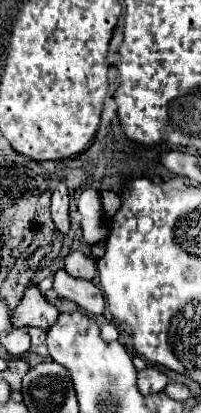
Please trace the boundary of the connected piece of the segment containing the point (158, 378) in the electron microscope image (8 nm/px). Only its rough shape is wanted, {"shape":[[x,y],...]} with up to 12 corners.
{"shape":[[147,367],[139,371],[139,389],[143,395],[165,389],[169,377]]}

